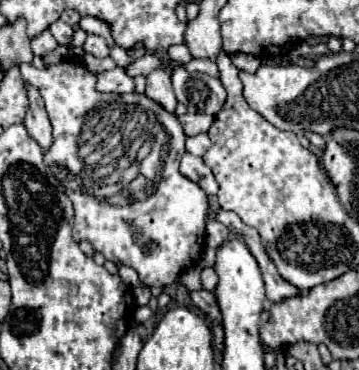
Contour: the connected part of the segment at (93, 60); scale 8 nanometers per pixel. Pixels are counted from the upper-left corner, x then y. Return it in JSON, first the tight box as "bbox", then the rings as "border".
{"bbox":[84,53,116,74],"border":[[[90,53],[84,54],[84,64],[93,73],[98,74],[106,70],[113,69],[116,67],[115,62],[110,56],[105,58],[94,57]]]}

